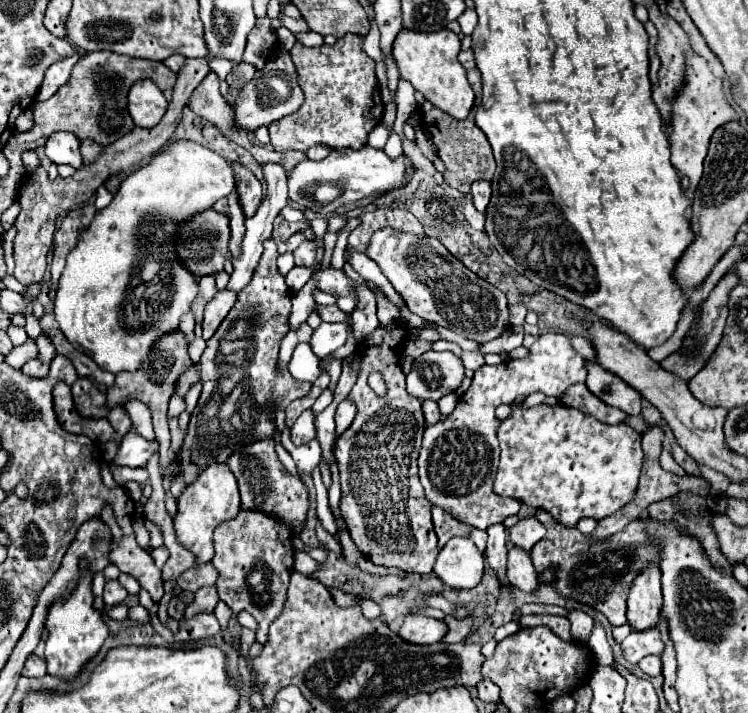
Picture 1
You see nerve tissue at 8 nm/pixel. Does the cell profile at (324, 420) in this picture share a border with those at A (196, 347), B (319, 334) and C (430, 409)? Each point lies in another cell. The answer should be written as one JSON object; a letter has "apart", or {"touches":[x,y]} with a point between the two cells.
{"A":"apart","B":"apart","C":"apart"}

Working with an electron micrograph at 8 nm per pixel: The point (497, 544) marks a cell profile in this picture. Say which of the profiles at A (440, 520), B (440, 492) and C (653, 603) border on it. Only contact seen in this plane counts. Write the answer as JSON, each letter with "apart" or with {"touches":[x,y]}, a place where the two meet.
{"A":{"touches":[486,541]},"B":{"touches":[494,524]},"C":"apart"}

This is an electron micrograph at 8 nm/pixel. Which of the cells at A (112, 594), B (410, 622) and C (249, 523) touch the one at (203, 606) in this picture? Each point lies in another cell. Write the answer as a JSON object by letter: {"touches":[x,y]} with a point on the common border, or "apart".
{"A":"apart","B":"apart","C":{"touches":[217,593]}}

